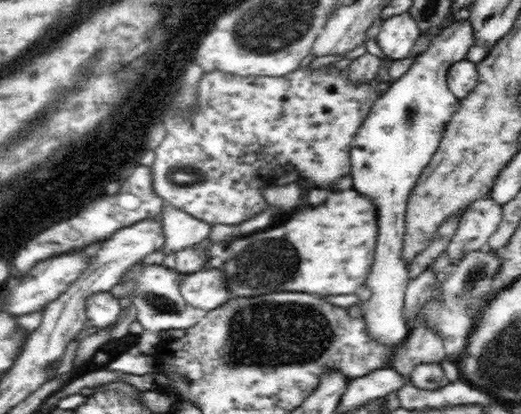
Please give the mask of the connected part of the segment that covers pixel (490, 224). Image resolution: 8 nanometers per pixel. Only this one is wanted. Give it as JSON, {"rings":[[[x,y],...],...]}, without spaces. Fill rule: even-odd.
{"rings":[[[487,197],[465,209],[446,249],[452,262],[460,261],[470,249],[480,249],[487,244],[500,225],[502,207]]]}

